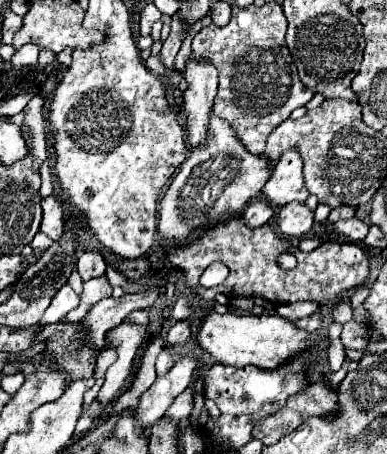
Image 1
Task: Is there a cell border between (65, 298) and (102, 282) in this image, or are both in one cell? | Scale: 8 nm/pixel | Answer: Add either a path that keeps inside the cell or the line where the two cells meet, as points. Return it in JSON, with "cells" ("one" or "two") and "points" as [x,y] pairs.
{"cells":"two","points":[[65,318],[65,316],[70,311],[72,311],[72,309],[78,307],[81,301],[81,294]]}

